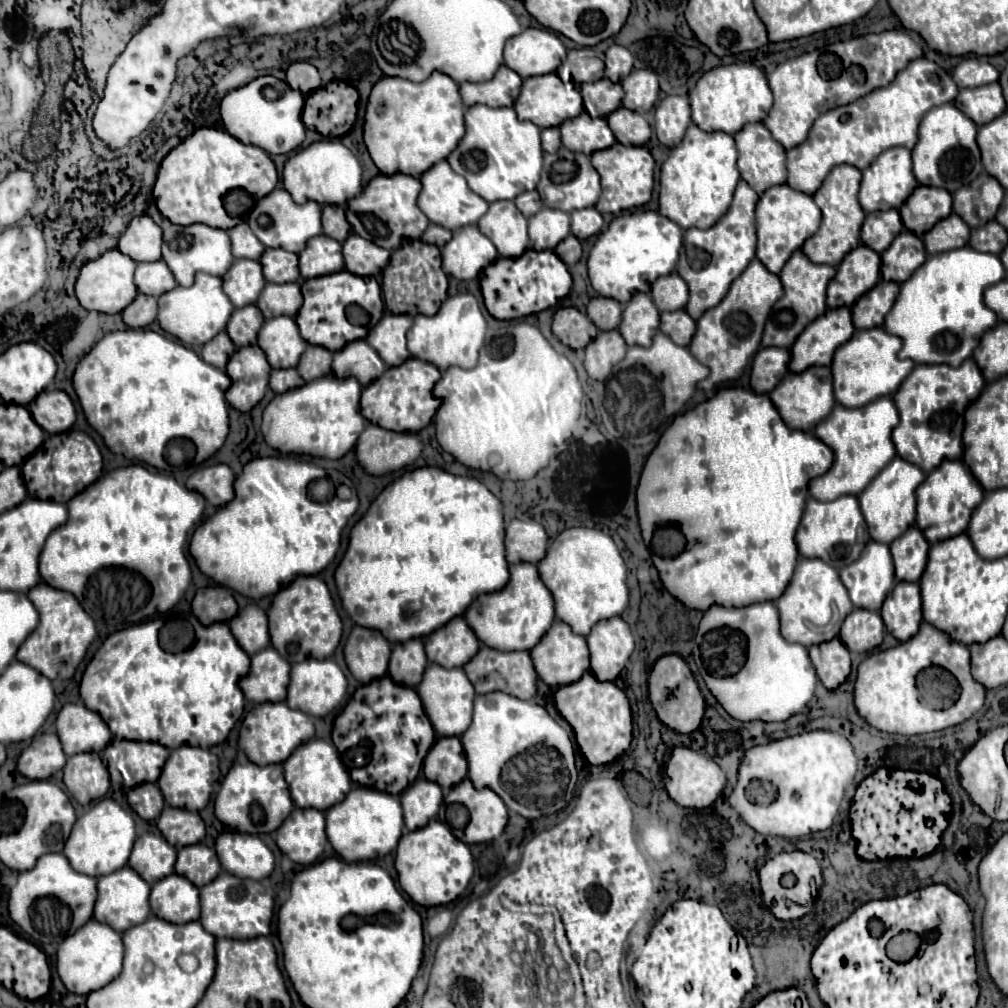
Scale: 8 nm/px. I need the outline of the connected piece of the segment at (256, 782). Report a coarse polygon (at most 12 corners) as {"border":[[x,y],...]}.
{"border":[[236,762],[214,798],[222,824],[274,832],[294,804],[282,764]]}

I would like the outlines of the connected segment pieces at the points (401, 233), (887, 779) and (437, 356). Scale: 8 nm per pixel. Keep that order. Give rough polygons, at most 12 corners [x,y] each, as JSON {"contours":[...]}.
{"contours":[[[378,174],[348,200],[358,236],[386,250],[420,238],[414,176]],[[880,768],[850,808],[864,860],[924,858],[948,826],[942,780]],[[472,294],[414,316],[408,350],[434,364],[474,368],[486,320]]]}

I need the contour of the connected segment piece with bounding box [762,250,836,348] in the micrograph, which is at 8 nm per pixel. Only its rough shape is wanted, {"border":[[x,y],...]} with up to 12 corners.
{"border":[[794,252],[762,346],[790,348],[826,312],[832,266]]}

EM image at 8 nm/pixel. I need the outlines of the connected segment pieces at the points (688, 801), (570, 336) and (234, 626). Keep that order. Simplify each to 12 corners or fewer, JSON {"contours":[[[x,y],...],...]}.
{"contours":[[[678,746],[664,768],[670,798],[708,808],[722,794],[718,764]],[[576,308],[554,314],[552,332],[572,350],[596,338],[594,322]],[[248,604],[230,622],[252,656],[270,644],[266,612]]]}

